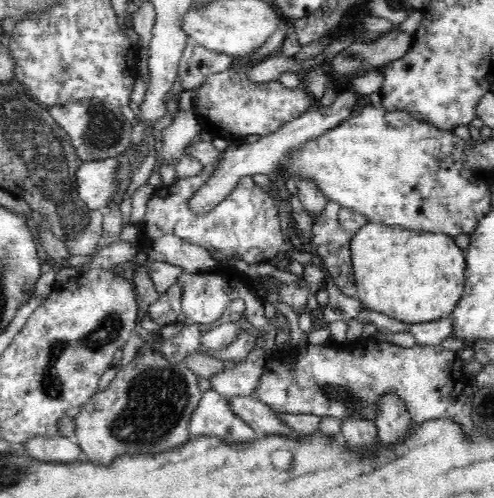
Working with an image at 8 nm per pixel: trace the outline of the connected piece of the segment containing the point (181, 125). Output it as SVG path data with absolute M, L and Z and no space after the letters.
M178 110L174 120L168 120L166 130L162 134L164 148L162 148L160 160L178 166L184 156L184 150L200 134L200 130L202 130L202 126L192 110Z

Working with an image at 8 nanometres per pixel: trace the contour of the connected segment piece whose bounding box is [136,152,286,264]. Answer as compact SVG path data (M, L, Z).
M222 152L214 164L204 166L202 174L198 174L194 178L176 176L176 182L170 188L166 188L166 186L156 188L154 196L148 202L148 212L142 220L142 224L138 226L140 234L138 234L136 252L148 252L154 246L154 242L168 238L168 236L194 242L208 250L218 250L224 258L230 258L230 260L238 258L248 264L270 262L270 258L276 258L276 254L280 250L284 250L286 232L282 232L282 226L278 220L280 210L278 210L274 198L270 196L270 192L264 192L248 176L240 178L238 186L234 186L232 194L228 198L224 198L224 202L220 202L210 212L194 212L194 208L190 208L190 202L194 202L194 194L198 194L198 190L202 186L206 186L206 182L210 182L210 178L214 178L214 172L218 170L218 166L222 166L224 158L226 158L226 152Z

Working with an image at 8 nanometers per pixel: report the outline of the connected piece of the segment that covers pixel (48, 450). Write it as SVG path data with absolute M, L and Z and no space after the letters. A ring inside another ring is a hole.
M60 434L56 438L34 438L22 446L30 458L50 464L76 464L84 452L78 442L72 442Z

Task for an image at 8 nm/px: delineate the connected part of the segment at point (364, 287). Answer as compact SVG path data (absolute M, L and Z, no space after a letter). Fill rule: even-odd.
M368 222L352 236L352 266L358 284L358 298L366 310L376 310L404 324L434 322L452 316L466 288L466 252L450 234L432 234L404 226L384 226Z

